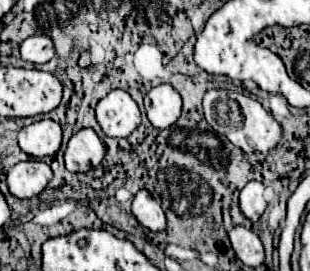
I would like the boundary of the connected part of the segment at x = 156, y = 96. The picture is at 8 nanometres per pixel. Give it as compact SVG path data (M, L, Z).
M160 84L146 94L144 108L154 128L170 128L180 116L182 98L170 84Z

